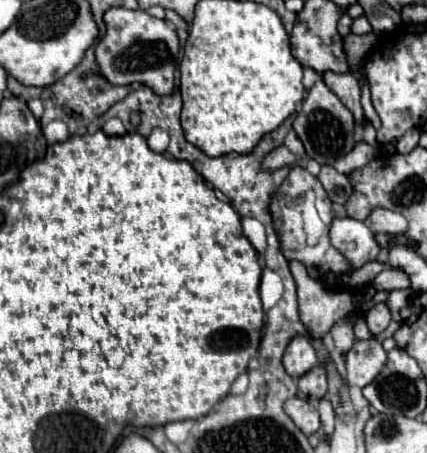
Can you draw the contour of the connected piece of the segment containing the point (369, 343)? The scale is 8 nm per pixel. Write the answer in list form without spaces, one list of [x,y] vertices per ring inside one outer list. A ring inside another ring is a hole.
[[[377,338],[369,340],[357,340],[353,348],[347,352],[347,384],[351,386],[367,386],[375,380],[375,376],[383,370],[387,362],[387,352],[383,350],[381,342]]]

